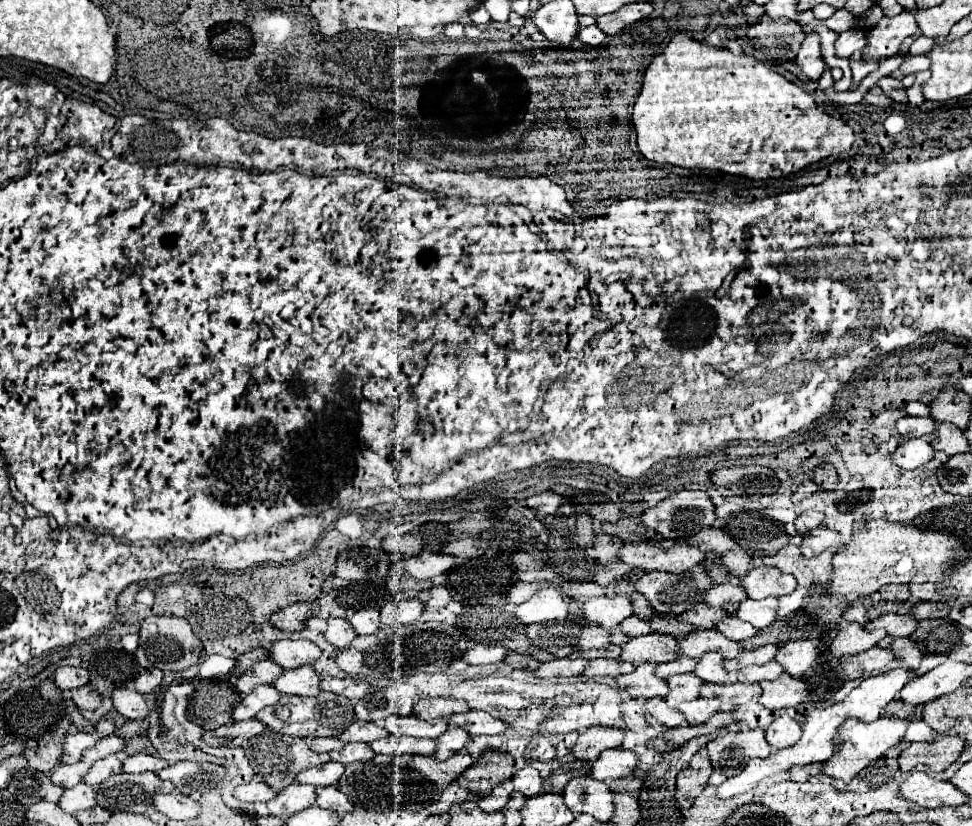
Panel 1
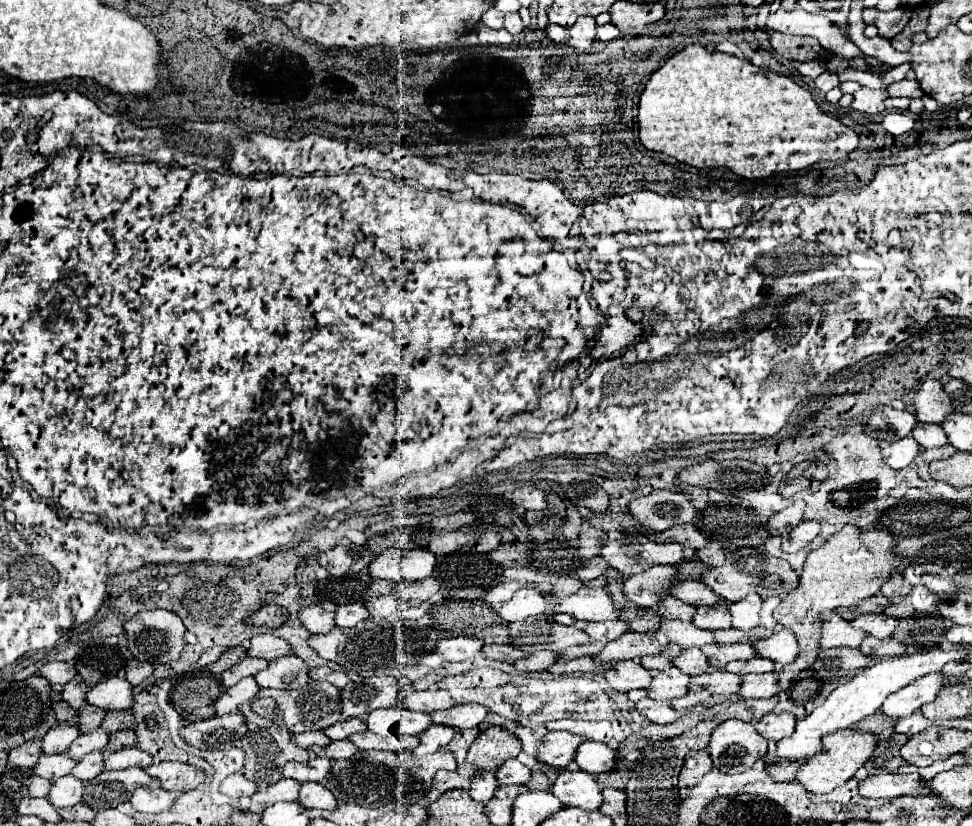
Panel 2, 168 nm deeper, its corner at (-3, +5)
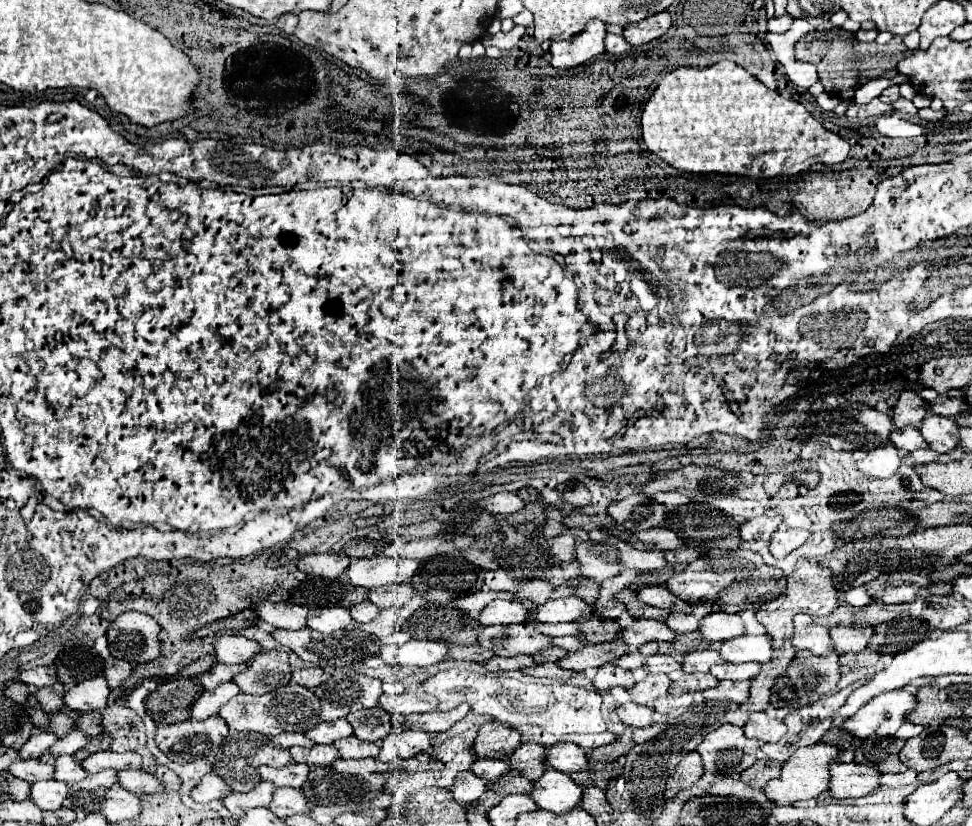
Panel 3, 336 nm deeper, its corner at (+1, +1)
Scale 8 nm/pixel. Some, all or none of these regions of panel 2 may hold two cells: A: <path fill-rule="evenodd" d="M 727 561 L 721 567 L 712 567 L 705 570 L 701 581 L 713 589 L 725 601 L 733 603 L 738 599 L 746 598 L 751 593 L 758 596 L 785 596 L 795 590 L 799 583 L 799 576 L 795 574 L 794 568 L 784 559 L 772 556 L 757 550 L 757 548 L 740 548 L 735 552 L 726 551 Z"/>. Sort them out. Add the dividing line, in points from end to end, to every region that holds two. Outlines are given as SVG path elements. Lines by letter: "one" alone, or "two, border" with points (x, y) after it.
A: one

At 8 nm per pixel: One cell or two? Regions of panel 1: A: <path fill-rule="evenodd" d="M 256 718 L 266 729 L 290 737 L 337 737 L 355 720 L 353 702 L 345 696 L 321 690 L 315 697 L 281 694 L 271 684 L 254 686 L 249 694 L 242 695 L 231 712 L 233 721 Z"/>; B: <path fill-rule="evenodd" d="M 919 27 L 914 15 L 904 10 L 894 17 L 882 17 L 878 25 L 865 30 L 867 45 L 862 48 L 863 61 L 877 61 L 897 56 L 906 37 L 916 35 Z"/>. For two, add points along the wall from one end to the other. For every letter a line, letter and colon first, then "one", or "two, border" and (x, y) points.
A: two, border (281, 694), (274, 704), (262, 708), (255, 717)
B: one

